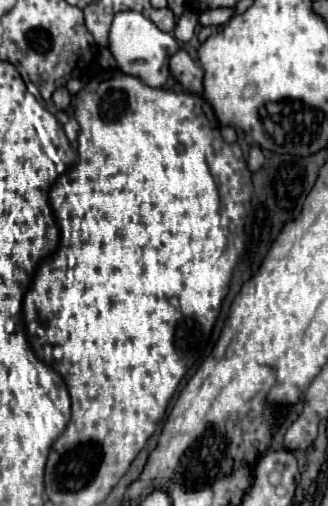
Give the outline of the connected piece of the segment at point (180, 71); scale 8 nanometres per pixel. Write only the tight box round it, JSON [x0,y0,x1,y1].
[169,51,203,95]

